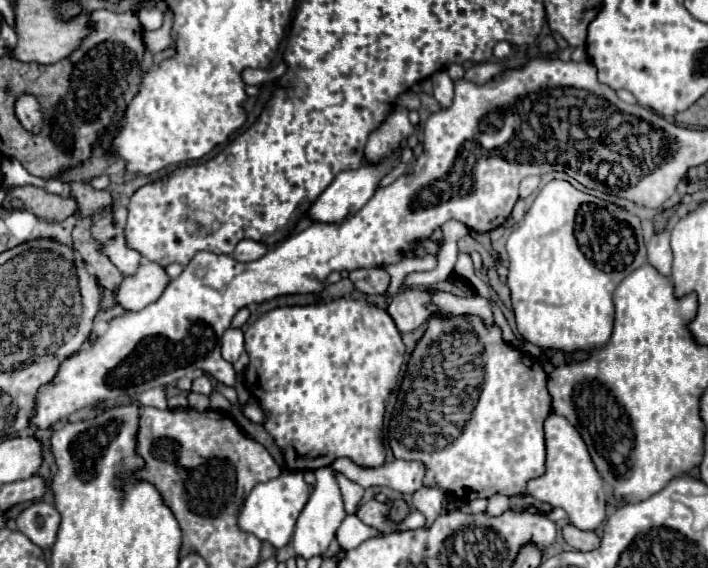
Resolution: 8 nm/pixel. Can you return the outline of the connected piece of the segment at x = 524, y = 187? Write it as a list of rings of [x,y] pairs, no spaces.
[[[536,175],[524,177],[522,183],[520,183],[520,197],[528,197],[528,195],[532,195],[538,187],[540,187],[540,177],[536,177]]]

